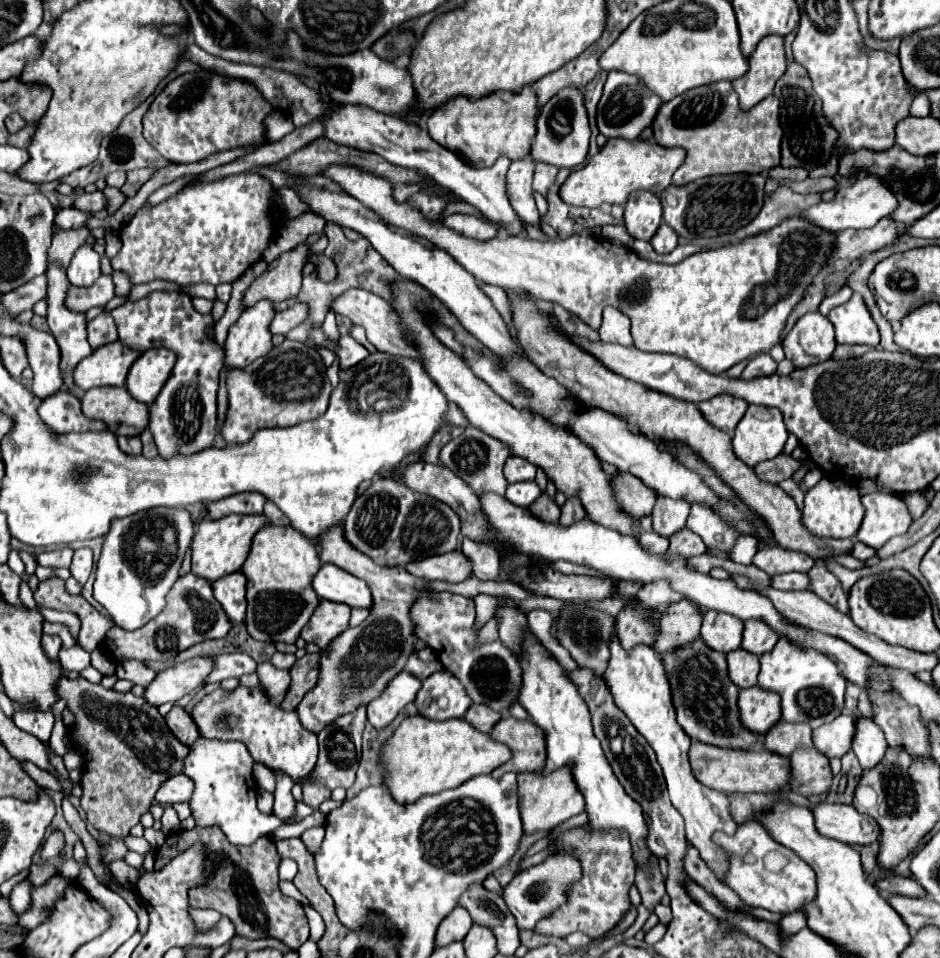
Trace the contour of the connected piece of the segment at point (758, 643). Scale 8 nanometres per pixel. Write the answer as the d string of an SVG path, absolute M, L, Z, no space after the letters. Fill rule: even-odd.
M748 620L744 622L744 640L742 640L742 648L762 656L764 652L772 650L774 644L778 642L778 634L776 630L772 630L768 624L764 624L764 620Z

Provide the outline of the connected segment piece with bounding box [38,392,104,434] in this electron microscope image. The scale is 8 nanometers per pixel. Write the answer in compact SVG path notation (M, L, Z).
M56 392L48 400L42 400L38 414L56 434L104 430L104 424L100 424L100 420L88 420L82 414L80 400L68 392Z

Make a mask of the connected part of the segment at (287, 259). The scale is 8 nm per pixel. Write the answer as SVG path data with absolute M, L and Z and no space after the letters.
M300 244L290 252L280 254L268 270L258 276L250 288L244 292L242 306L250 308L260 300L270 300L272 304L288 300L298 294L300 280L302 280L302 266L308 260L308 246Z

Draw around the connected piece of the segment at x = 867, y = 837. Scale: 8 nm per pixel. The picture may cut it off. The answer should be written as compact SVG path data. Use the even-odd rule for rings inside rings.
M820 802L812 808L816 830L822 836L846 842L846 844L870 844L878 838L878 824L872 816L860 814L848 804Z

